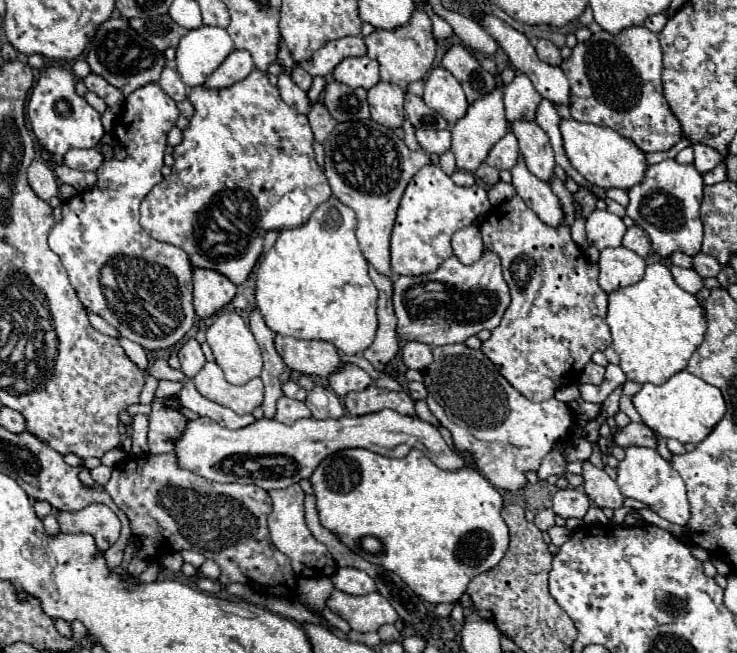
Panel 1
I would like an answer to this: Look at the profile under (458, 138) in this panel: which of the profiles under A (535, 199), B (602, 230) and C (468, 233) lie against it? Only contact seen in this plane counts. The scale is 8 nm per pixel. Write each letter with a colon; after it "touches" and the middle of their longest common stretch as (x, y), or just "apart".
A: apart
B: apart
C: apart

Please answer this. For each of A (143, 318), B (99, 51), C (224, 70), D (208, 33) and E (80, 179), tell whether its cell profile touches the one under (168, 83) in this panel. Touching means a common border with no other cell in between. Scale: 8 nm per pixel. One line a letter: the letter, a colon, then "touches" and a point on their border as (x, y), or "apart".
A: touches (166, 93)
B: touches (160, 73)
C: apart
D: touches (180, 76)
E: apart

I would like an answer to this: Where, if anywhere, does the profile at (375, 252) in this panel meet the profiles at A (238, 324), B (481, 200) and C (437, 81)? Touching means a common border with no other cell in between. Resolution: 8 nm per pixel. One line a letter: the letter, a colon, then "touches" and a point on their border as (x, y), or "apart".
A: apart
B: touches (396, 217)
C: apart

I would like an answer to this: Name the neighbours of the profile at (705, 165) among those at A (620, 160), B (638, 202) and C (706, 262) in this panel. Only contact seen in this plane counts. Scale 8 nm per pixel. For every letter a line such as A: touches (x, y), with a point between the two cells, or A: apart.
A: apart
B: touches (697, 169)
C: apart

